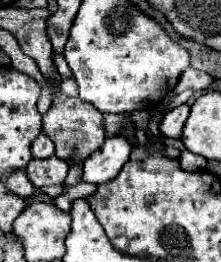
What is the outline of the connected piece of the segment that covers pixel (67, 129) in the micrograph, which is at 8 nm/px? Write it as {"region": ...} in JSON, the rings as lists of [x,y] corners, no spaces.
{"region":[[[56,90],[52,106],[48,114],[42,118],[42,126],[44,134],[48,134],[48,138],[52,138],[54,142],[55,155],[68,160],[68,164],[76,164],[76,160],[88,158],[106,140],[106,132],[102,128],[102,114],[96,112],[92,104],[84,104],[80,98],[68,98],[60,90]]]}

